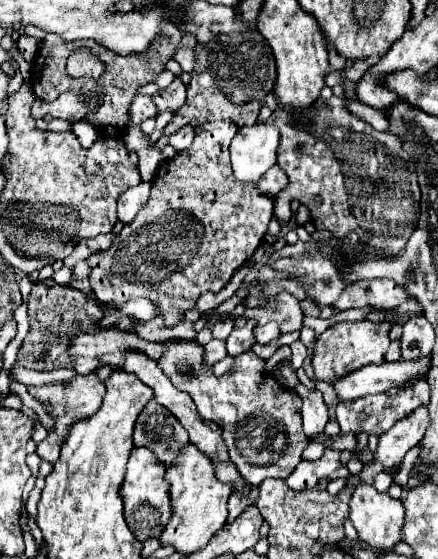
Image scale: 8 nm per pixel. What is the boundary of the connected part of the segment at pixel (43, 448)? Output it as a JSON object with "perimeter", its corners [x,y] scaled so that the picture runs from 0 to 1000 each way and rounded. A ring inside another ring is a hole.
{"perimeter":[[[219,667],[174,671],[174,674],[164,674],[155,685],[114,685],[114,689],[96,689],[96,692],[64,692],[64,703],[78,707],[78,710],[96,721],[96,728],[100,728],[100,732],[123,746],[123,753],[128,753],[128,767],[114,771],[110,782],[105,782],[96,792],[87,792],[87,807],[82,807],[82,810],[87,810],[96,821],[105,821],[105,825],[114,825],[114,828],[123,828],[123,825],[132,821],[142,789],[151,785],[151,775],[160,771],[160,760],[164,760],[169,753],[183,753],[183,750],[192,750],[192,746],[215,742],[215,739],[228,732],[233,714],[237,714],[237,703],[242,703],[237,696],[242,696],[242,692],[237,692],[237,685],[224,678]]]}

